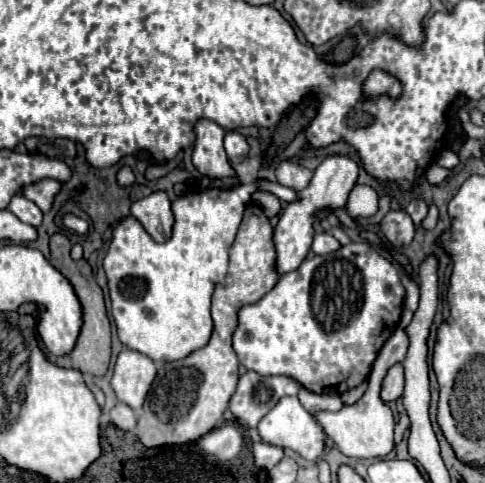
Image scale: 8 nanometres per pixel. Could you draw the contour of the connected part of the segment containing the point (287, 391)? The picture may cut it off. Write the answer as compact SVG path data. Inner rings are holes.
M246 371L230 399L230 411L238 421L256 427L258 421L272 411L272 405L286 395L298 395L300 383L290 377L262 377Z

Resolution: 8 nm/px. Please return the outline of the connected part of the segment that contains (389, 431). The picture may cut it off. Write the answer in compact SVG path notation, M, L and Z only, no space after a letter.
M398 327L390 335L390 339L384 343L384 347L380 349L376 361L374 361L372 373L368 377L368 389L366 389L364 397L354 405L342 407L336 413L330 413L330 411L316 413L316 419L322 425L324 433L336 443L336 447L344 455L360 457L360 459L382 459L394 449L394 417L392 417L390 407L380 399L380 385L382 385L382 379L386 377L388 369L392 365L404 361L406 351L408 351L408 335L404 333L402 327Z

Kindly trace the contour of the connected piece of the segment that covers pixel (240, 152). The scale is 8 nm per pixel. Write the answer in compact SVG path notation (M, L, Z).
M228 131L226 137L224 137L224 149L228 153L230 163L236 165L236 163L240 163L240 161L246 159L246 155L250 151L250 145L248 145L248 141L246 141L246 137L242 133Z

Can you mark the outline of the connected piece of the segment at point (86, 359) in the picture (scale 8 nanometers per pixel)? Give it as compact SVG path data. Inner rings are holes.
M54 235L52 237L52 255L50 255L50 263L72 283L80 303L82 303L82 311L84 311L84 325L82 325L82 333L78 337L76 347L72 349L70 355L66 357L58 357L52 359L56 365L60 367L68 367L68 369L76 369L80 373L88 373L88 375L104 375L108 371L108 363L110 363L110 321L106 317L106 307L104 307L104 295L102 289L98 287L90 265L86 265L86 261L72 261L70 259L70 241L62 235Z

